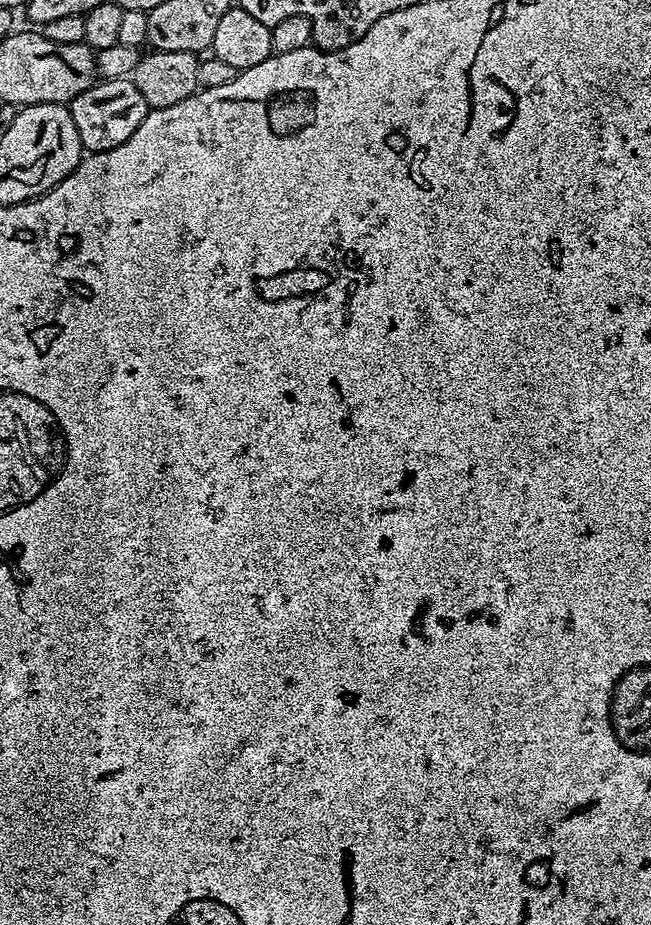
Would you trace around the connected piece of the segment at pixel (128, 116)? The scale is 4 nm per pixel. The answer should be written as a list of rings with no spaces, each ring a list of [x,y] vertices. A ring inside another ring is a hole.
[[[131,79],[100,80],[93,83],[82,94],[75,96],[70,102],[70,111],[74,118],[74,126],[78,130],[80,147],[85,153],[105,152],[114,146],[122,146],[138,126],[148,117],[150,111],[146,98],[142,98],[142,90],[132,84]]]

